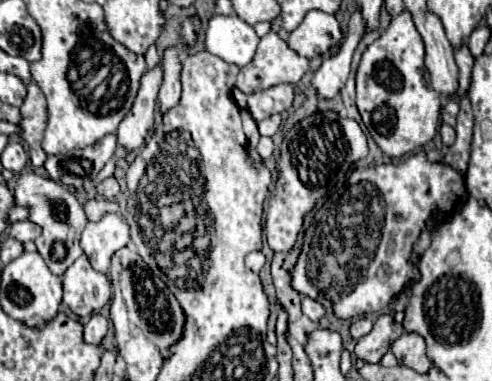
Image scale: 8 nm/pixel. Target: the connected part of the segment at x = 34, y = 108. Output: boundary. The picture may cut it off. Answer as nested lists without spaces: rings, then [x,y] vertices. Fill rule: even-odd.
[[[28,82],[26,86],[28,86],[28,96],[26,96],[24,104],[20,106],[22,120],[18,122],[18,126],[20,126],[18,136],[30,148],[28,154],[30,154],[32,166],[42,166],[46,160],[46,152],[40,146],[42,136],[44,136],[44,128],[46,128],[46,120],[48,120],[46,98],[34,82]]]

